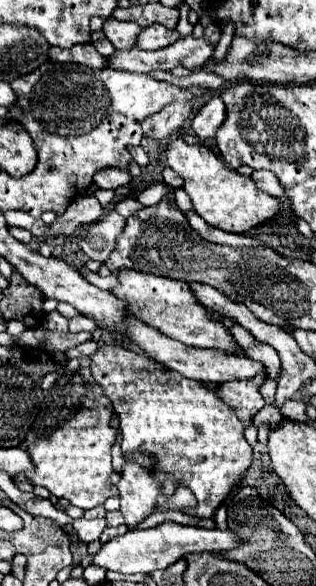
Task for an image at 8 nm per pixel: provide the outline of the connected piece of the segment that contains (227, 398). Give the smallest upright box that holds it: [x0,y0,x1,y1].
[214,375,266,427]

